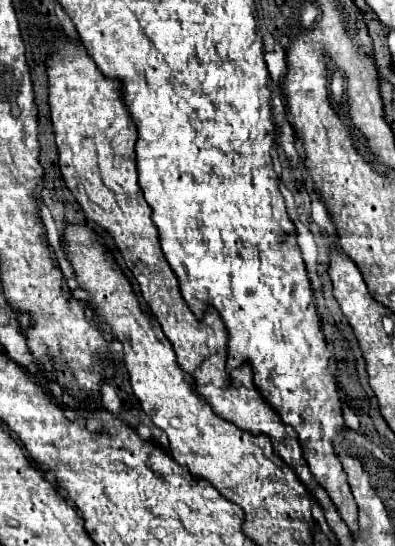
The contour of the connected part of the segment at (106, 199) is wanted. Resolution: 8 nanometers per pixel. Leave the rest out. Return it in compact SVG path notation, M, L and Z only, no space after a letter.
M60 40L56 42L56 52L54 56L50 56L48 60L48 78L50 78L50 116L52 116L52 124L54 124L54 132L56 132L56 144L58 144L58 152L60 152L60 170L62 176L66 180L66 186L74 192L76 200L80 202L80 206L84 208L86 216L90 220L94 220L98 226L102 226L116 242L126 266L130 268L130 272L134 274L134 278L140 284L140 292L144 296L144 300L150 304L152 314L156 316L156 320L162 326L162 332L166 334L166 338L172 342L174 352L176 352L176 362L180 364L180 368L184 368L184 372L192 374L196 380L196 388L200 392L200 396L204 396L208 400L208 404L212 406L212 410L236 424L242 430L248 432L264 432L266 436L270 436L274 452L288 464L294 468L294 472L300 476L300 480L306 484L306 472L308 472L308 464L302 456L302 448L298 444L298 436L292 430L292 426L284 424L280 420L280 416L274 412L274 408L264 402L264 396L256 390L256 386L252 384L252 374L248 372L250 368L234 368L228 370L226 360L228 360L228 332L224 322L220 320L220 314L208 306L206 314L202 318L196 318L192 314L192 310L188 308L188 304L184 302L184 298L180 296L180 286L178 286L178 278L172 272L170 264L166 262L164 254L160 252L160 244L158 244L158 230L150 218L152 210L148 206L148 202L142 196L142 190L138 186L138 174L136 174L136 154L134 154L134 146L136 146L136 138L138 138L138 130L134 126L134 122L130 120L130 114L126 110L126 106L120 100L120 84L116 80L108 80L102 76L102 72L98 70L98 66L94 64L94 60L86 54L86 50L82 46L74 46L68 40Z

